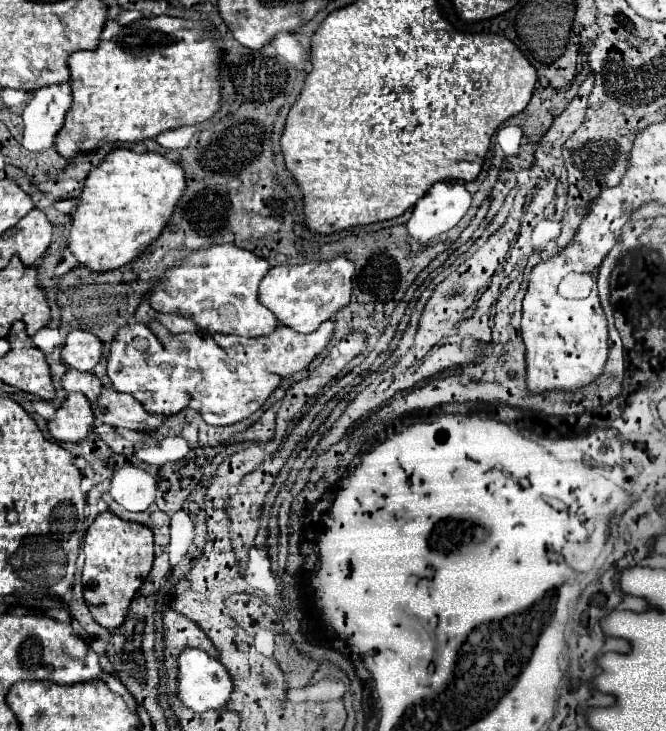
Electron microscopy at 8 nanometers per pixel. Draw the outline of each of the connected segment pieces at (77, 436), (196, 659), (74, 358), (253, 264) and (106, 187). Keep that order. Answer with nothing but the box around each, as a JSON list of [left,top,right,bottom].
[[48,393,92,441],[176,649,232,713],[62,329,102,371],[148,245,278,337],[66,149,184,273]]

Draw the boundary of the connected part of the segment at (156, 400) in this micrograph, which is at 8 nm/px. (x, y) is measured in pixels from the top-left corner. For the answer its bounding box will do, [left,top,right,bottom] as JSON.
[106,323,190,417]

